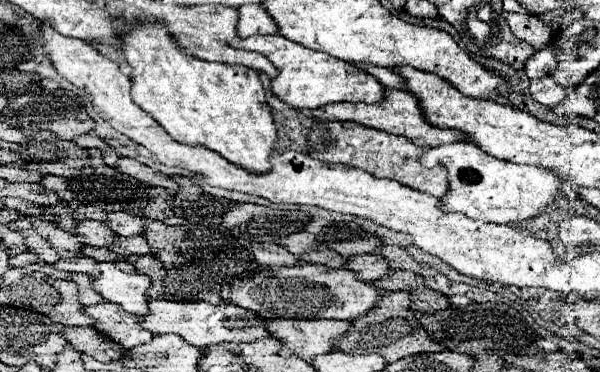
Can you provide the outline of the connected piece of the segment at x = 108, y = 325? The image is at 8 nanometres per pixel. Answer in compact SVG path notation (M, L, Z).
M103 301L97 305L89 305L89 307L85 307L85 313L95 319L95 323L93 323L95 331L99 331L103 337L115 341L123 349L137 347L141 343L147 343L153 337L153 333L145 331L139 325L135 315L125 313L115 303Z

